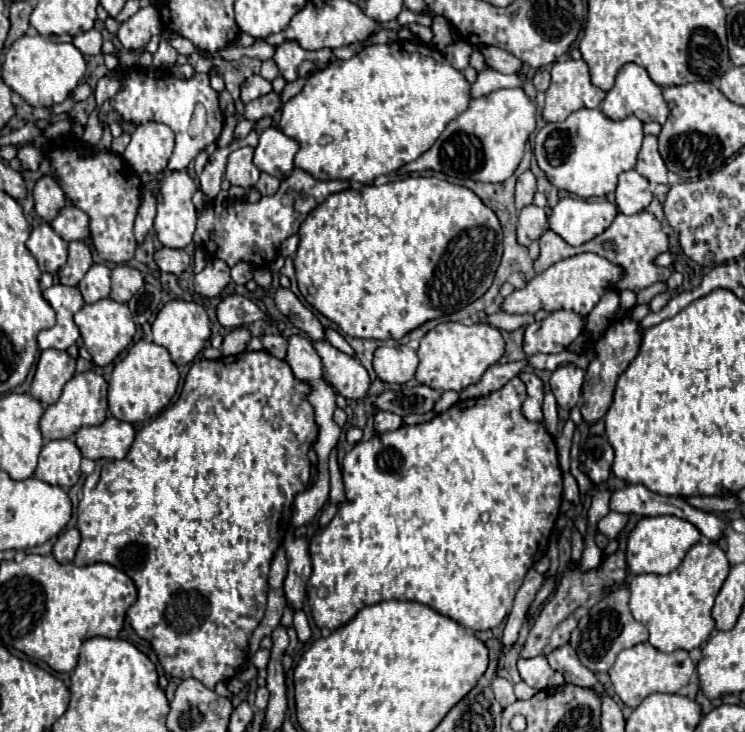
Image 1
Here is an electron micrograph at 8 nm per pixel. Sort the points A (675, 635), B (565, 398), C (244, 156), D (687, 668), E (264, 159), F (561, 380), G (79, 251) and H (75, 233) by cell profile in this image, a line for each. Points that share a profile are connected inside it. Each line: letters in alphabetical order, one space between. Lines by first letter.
A
B F
C
D
E
G
H

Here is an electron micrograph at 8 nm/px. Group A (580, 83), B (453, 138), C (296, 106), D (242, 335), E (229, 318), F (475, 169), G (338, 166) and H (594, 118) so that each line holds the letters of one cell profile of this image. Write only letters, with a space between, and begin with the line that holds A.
A
B F
C G
D
E
H

